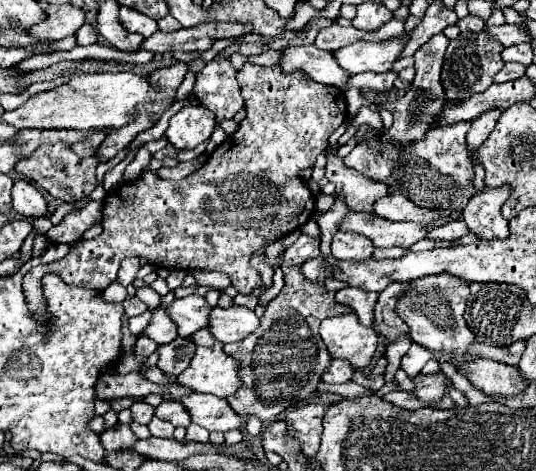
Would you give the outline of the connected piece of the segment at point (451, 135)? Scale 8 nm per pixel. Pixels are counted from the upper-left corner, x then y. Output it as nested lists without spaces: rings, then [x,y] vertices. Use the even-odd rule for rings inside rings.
[[[456,122],[450,126],[434,128],[426,134],[424,140],[408,144],[408,146],[386,146],[382,154],[378,154],[380,140],[368,140],[364,144],[354,146],[354,150],[344,158],[348,168],[362,172],[372,180],[380,180],[386,186],[396,186],[406,198],[414,204],[430,208],[432,204],[448,206],[452,210],[462,211],[468,200],[474,196],[474,166],[470,162],[470,150],[466,146],[466,132],[470,122]]]

